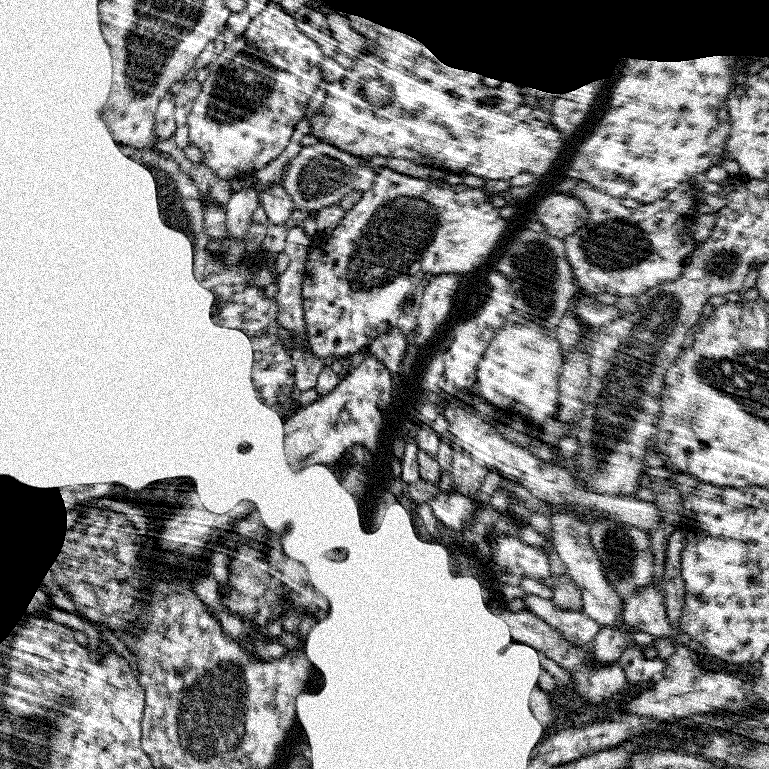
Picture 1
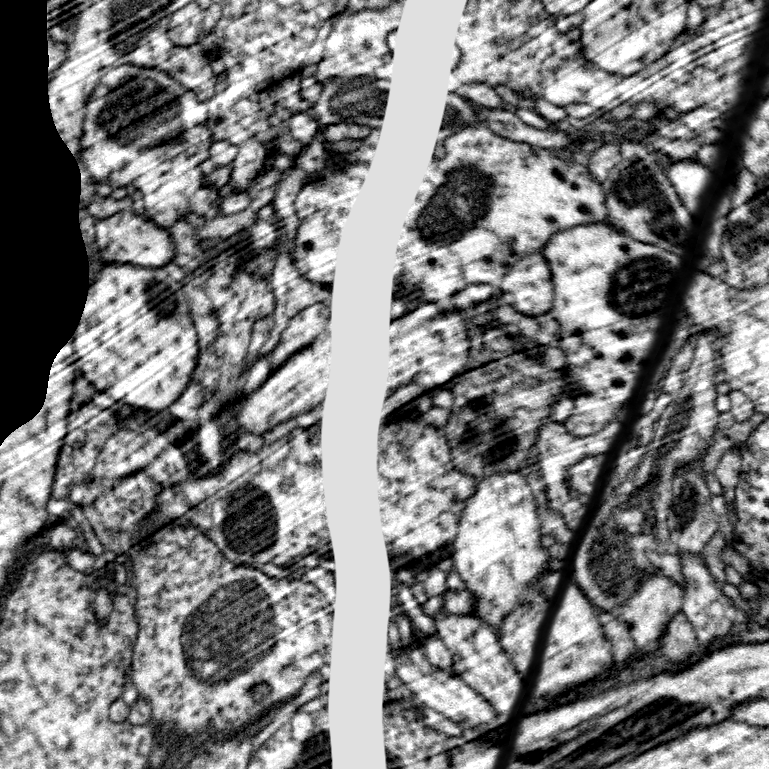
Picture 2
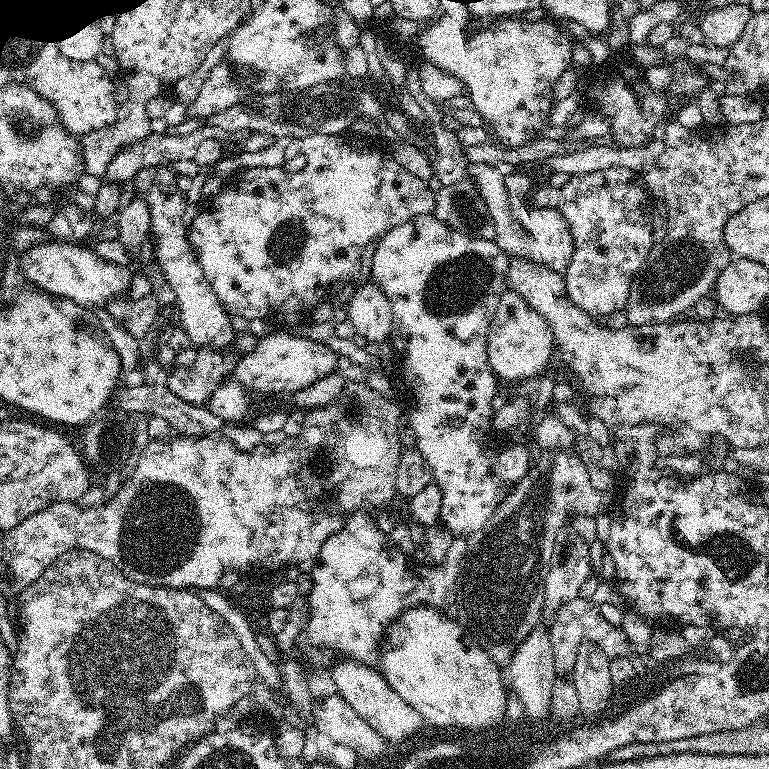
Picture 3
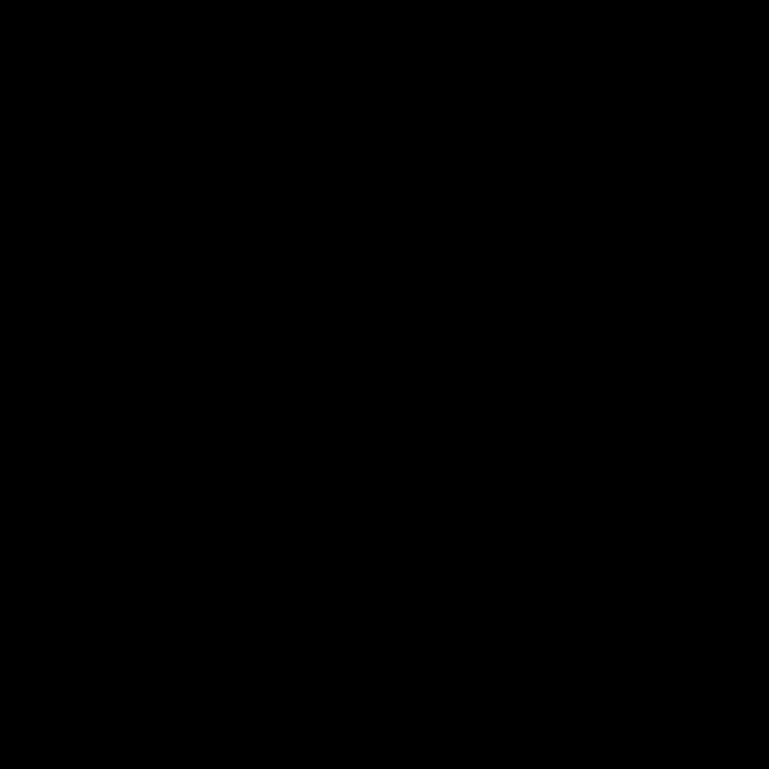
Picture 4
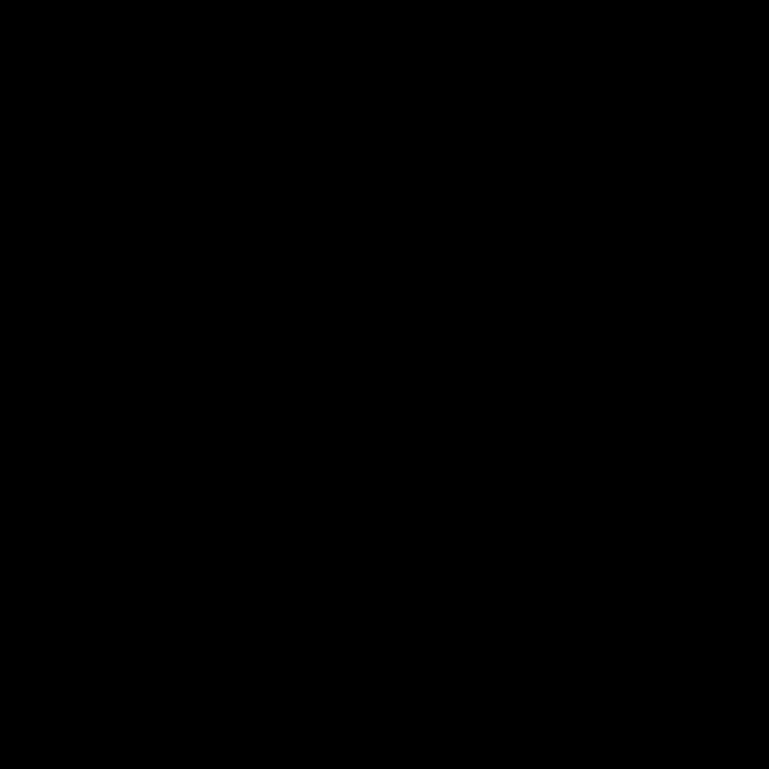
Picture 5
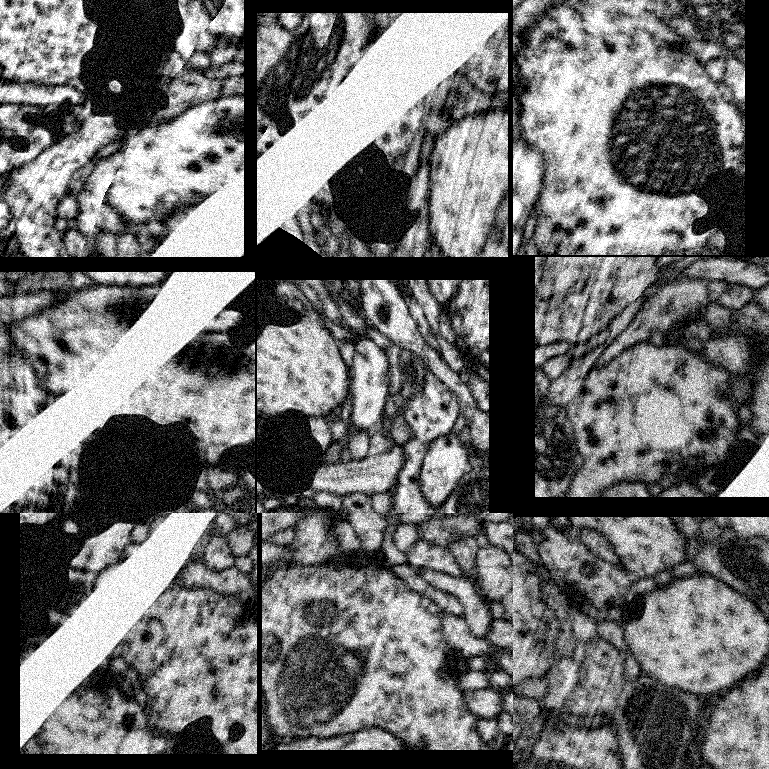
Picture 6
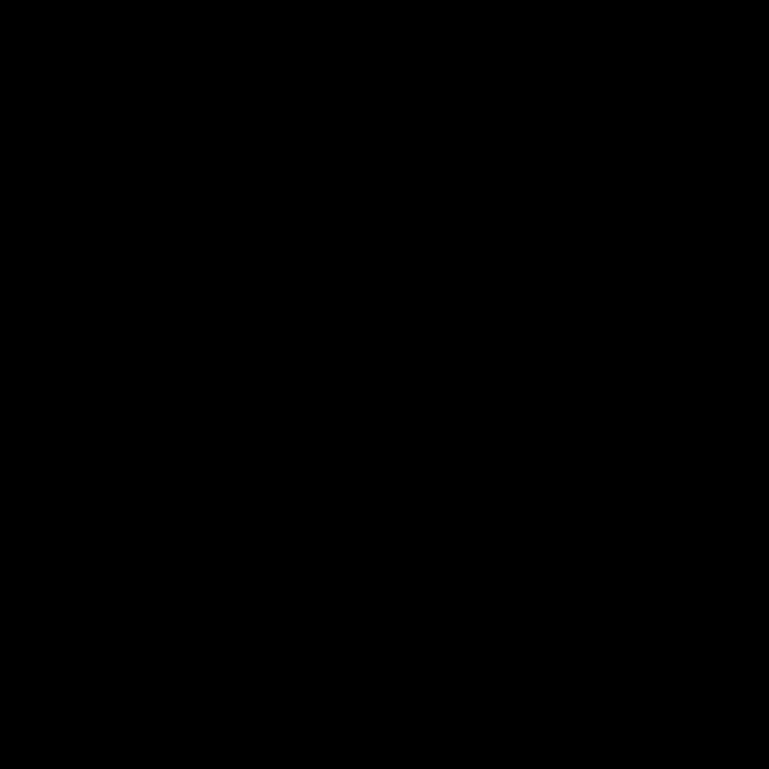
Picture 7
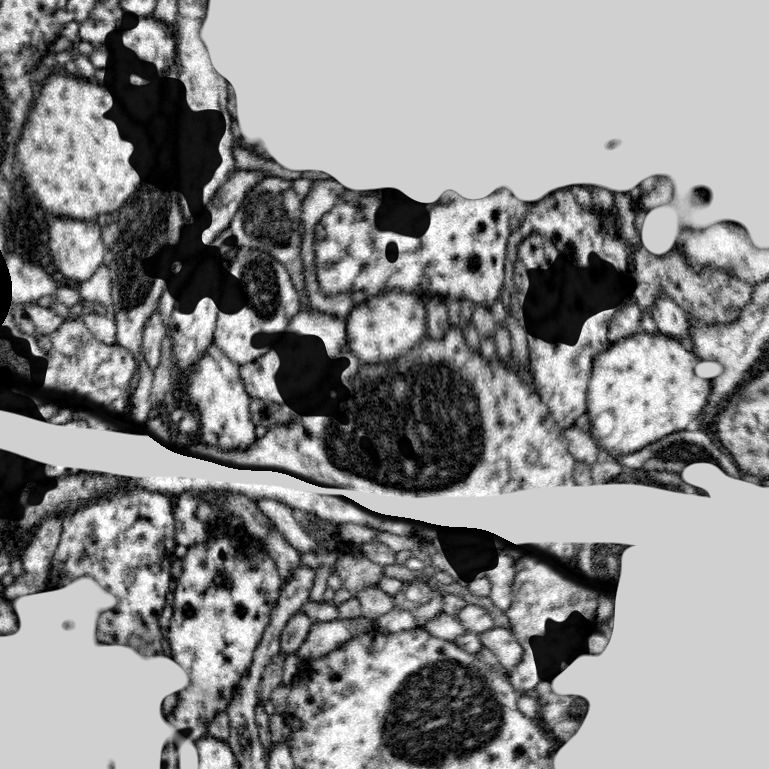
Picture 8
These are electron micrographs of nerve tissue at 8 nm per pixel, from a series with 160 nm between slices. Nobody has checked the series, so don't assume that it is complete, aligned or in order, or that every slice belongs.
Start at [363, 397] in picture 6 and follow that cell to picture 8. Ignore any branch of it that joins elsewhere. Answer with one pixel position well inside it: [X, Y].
[143, 49]

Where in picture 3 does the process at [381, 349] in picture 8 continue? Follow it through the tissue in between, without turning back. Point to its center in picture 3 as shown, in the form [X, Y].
[282, 363]

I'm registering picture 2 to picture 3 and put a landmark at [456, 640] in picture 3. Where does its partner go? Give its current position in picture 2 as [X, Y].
[570, 619]

